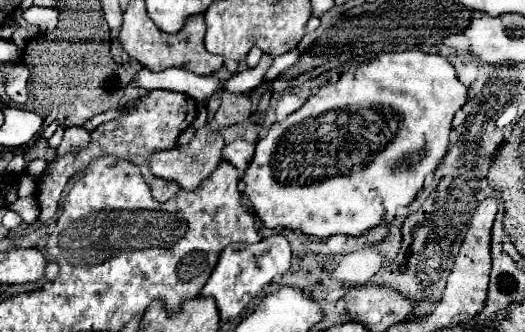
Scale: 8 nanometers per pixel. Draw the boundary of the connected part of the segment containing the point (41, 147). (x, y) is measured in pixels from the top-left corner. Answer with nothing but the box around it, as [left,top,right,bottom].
[24,137,56,165]

